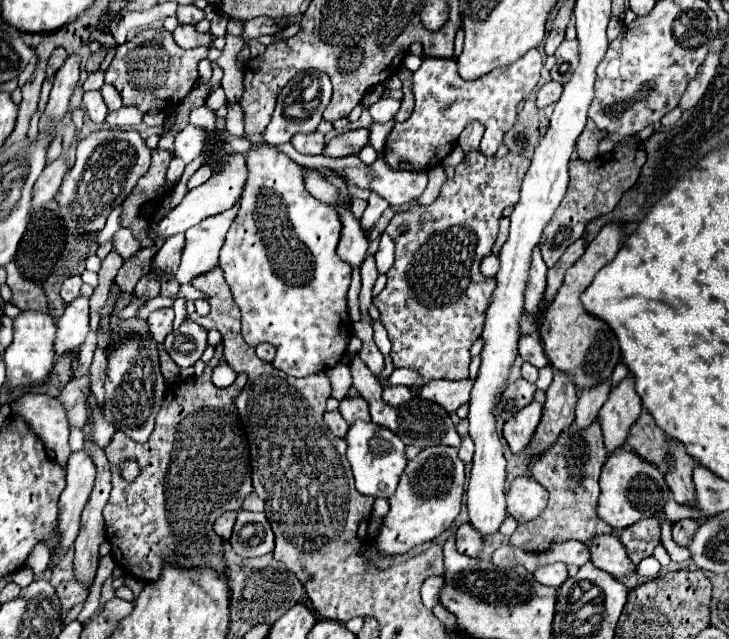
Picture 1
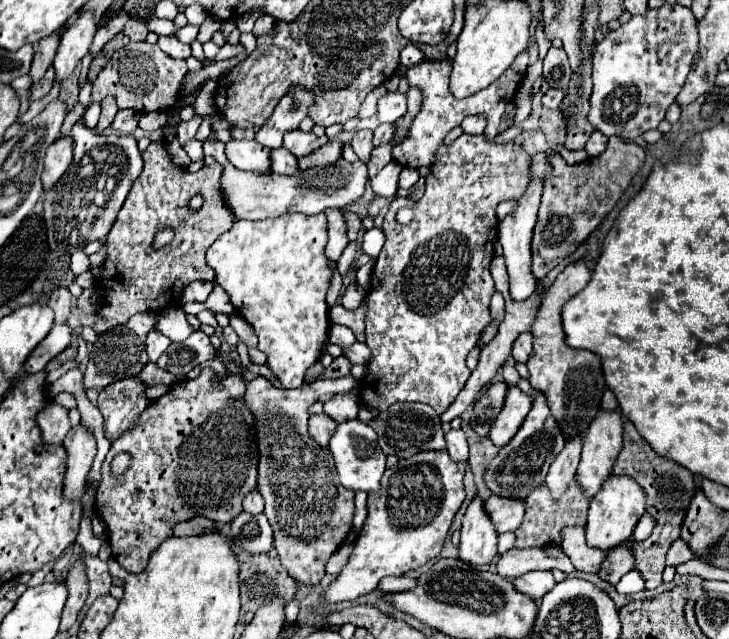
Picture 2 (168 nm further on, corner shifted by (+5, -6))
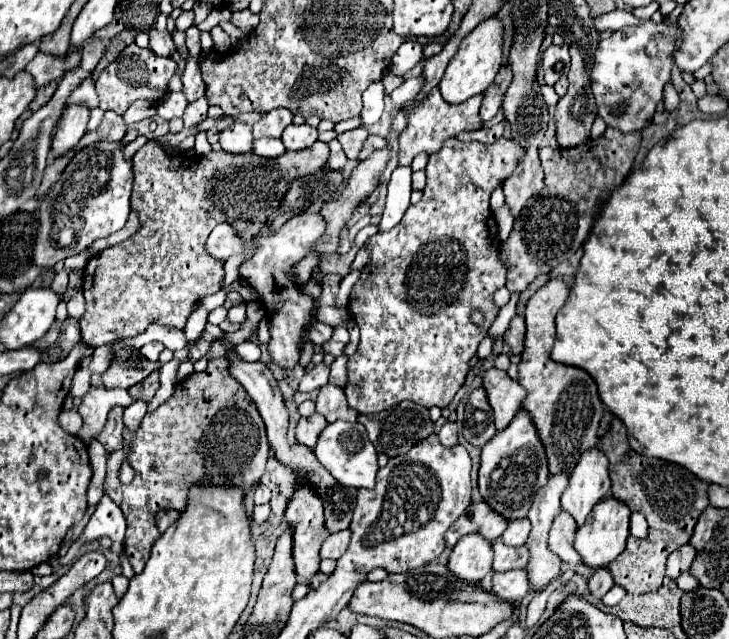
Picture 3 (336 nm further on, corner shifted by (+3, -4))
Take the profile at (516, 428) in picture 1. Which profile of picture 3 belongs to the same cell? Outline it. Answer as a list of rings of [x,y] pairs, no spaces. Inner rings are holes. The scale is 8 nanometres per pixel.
[[[489,368],[483,372],[483,386],[493,408],[495,428],[501,432],[521,410],[521,402],[525,400],[525,388],[519,382],[511,380],[507,372],[497,368]]]

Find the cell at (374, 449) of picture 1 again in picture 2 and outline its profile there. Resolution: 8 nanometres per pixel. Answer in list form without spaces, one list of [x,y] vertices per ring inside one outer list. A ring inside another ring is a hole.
[[[361,420],[343,422],[337,426],[335,434],[329,440],[329,450],[335,462],[335,470],[339,474],[339,482],[349,490],[365,490],[365,492],[377,492],[379,480],[385,472],[385,456],[379,452],[377,436],[369,424],[363,424]]]

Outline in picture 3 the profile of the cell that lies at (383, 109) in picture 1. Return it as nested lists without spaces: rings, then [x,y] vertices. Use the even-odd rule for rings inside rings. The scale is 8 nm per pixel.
[[[417,76],[417,78],[407,78],[399,88],[395,88],[391,92],[391,100],[395,106],[403,108],[407,102],[411,102],[415,98],[415,94],[423,88],[423,78]]]

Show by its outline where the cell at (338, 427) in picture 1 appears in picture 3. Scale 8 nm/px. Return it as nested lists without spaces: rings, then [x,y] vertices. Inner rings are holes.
[[[317,412],[309,418],[301,418],[297,432],[295,432],[297,442],[313,448],[317,444],[317,438],[321,436],[321,430],[325,430],[325,426],[327,426],[327,420],[321,418],[321,414],[317,414]]]

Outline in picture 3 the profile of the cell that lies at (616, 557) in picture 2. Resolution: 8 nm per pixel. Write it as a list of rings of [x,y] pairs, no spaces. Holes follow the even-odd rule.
[[[605,566],[605,570],[595,570],[593,576],[589,578],[589,588],[597,598],[603,598],[613,586],[615,586],[615,582],[613,582],[613,576],[609,574],[607,566]]]

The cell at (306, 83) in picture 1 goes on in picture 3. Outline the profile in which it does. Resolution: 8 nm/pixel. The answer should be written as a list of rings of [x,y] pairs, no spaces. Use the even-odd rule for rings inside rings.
[[[275,108],[269,114],[265,114],[257,124],[253,124],[253,136],[255,138],[281,138],[283,130],[293,122],[291,110],[285,108]]]

